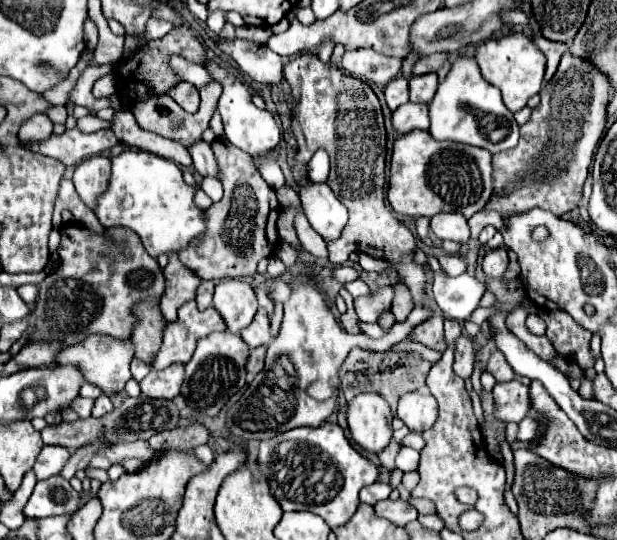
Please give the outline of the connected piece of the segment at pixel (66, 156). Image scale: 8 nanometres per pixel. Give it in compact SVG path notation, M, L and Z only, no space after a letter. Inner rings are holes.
M66 129L62 135L48 137L48 141L32 141L32 143L22 143L26 149L32 149L36 153L54 157L62 161L66 167L78 165L82 159L94 157L118 143L116 135L112 129L100 129L96 133L80 133L80 129Z

